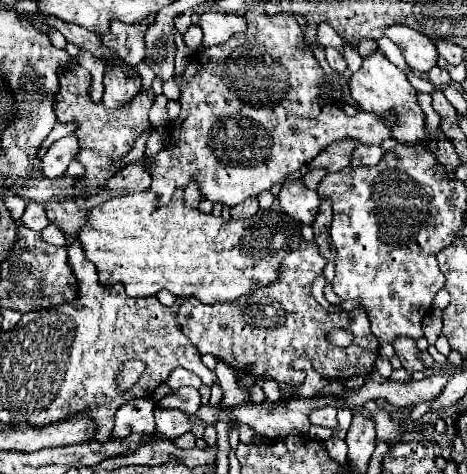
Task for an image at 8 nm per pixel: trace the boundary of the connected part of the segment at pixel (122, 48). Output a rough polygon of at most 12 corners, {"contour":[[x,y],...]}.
{"contour":[[114,19],[104,33],[124,63],[138,65],[146,55],[150,21],[128,25]]}

